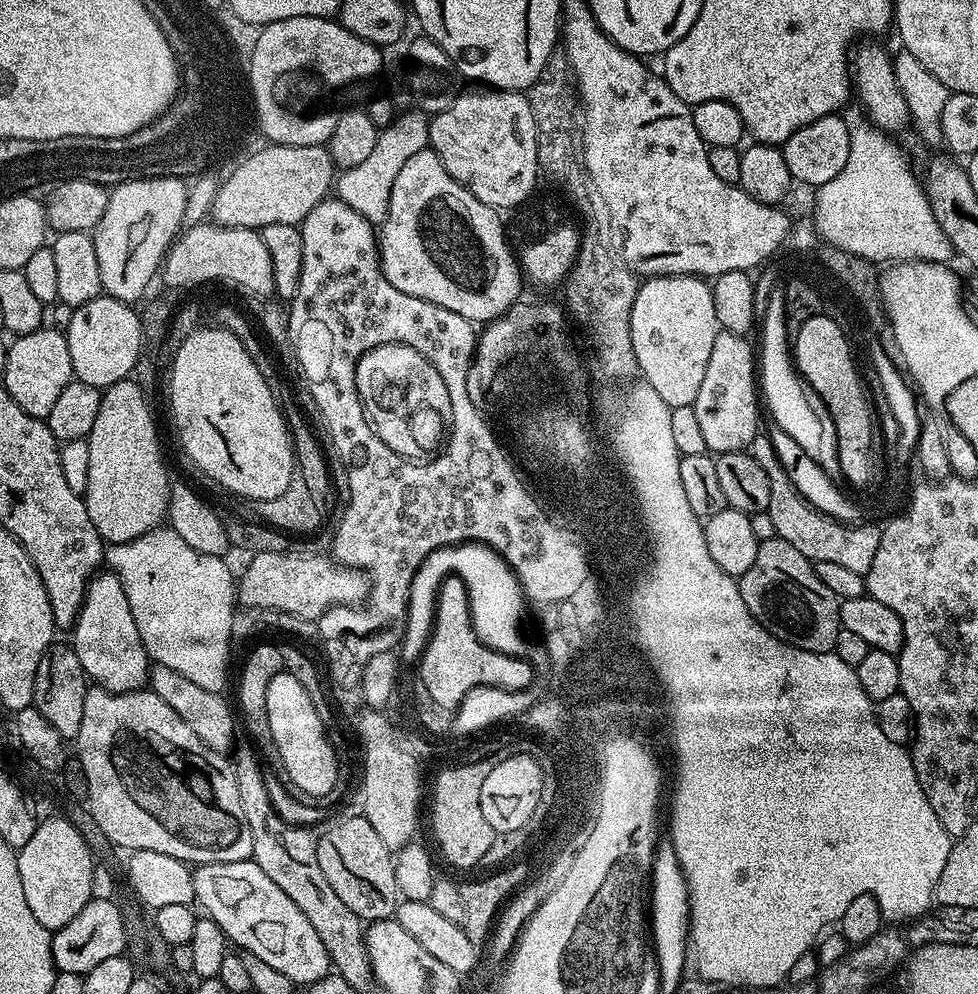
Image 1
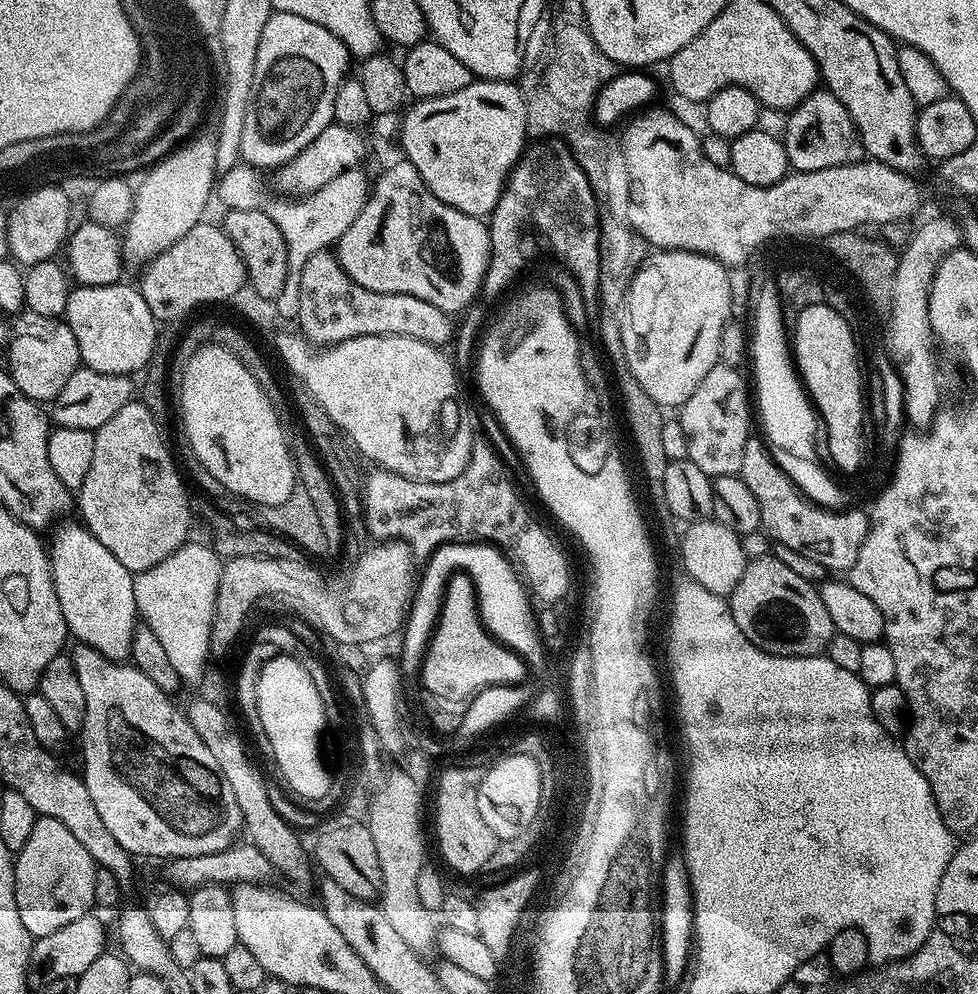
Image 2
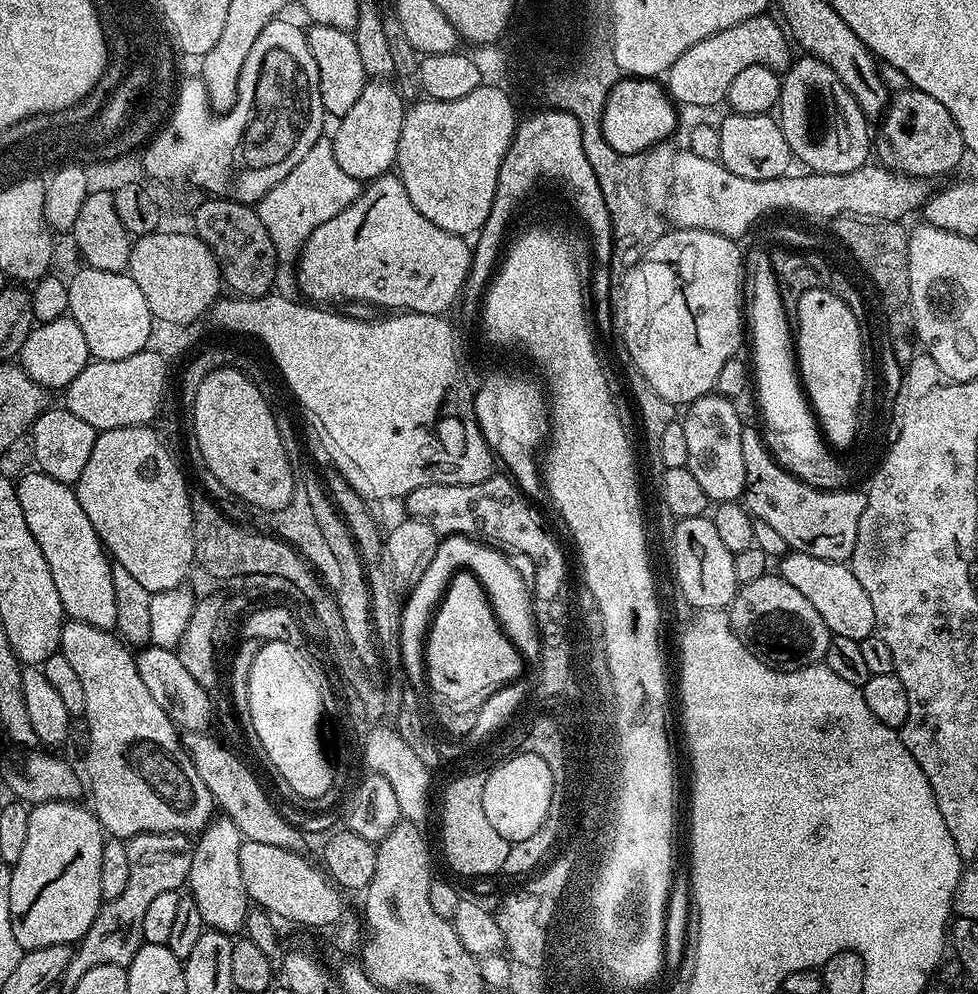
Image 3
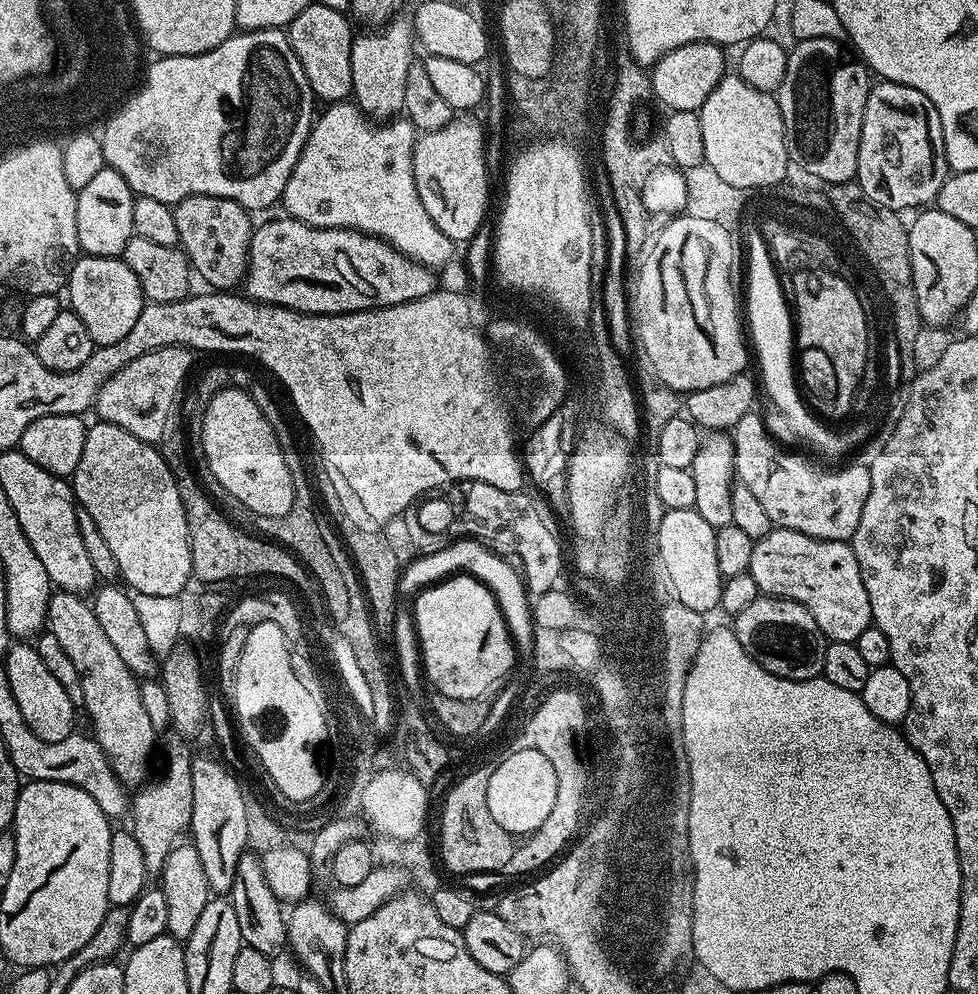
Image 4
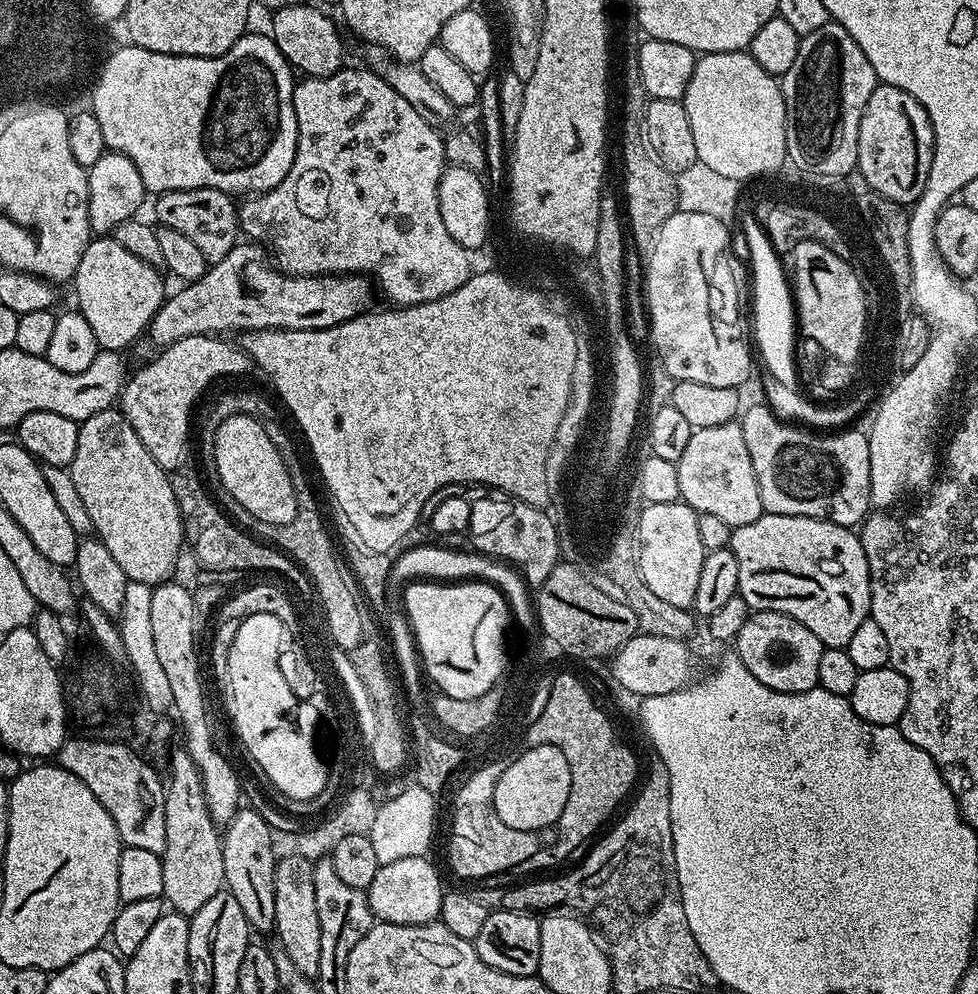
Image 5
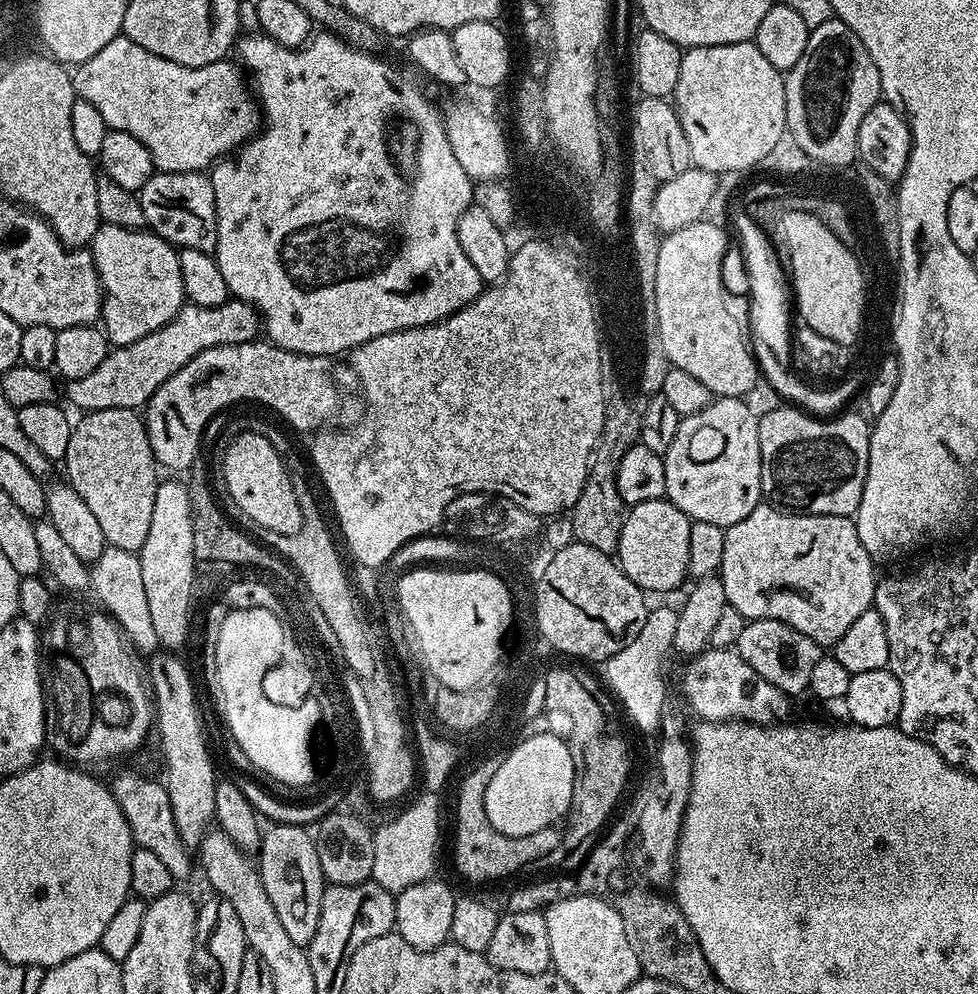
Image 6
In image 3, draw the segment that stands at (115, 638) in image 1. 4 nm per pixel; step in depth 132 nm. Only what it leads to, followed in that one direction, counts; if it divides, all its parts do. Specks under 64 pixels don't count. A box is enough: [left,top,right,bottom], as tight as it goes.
[15,471,118,629]

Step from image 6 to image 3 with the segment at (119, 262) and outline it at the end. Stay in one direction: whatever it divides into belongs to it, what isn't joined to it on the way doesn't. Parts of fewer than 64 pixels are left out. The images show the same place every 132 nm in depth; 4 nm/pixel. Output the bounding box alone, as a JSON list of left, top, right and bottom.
[67,267,152,360]

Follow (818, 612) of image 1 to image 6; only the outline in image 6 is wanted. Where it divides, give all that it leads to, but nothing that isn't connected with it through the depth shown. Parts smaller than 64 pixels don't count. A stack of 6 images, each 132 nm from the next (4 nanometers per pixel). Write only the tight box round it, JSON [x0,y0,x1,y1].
[734,620,822,694]

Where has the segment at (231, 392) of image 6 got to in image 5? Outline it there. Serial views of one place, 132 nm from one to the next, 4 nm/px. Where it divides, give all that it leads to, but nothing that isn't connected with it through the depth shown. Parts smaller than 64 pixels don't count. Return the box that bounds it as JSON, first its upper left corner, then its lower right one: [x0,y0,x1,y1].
[119,335,250,474]

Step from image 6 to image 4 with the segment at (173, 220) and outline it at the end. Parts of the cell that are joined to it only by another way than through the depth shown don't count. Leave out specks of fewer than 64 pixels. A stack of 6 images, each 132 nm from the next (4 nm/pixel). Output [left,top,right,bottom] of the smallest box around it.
[172,196,254,290]

